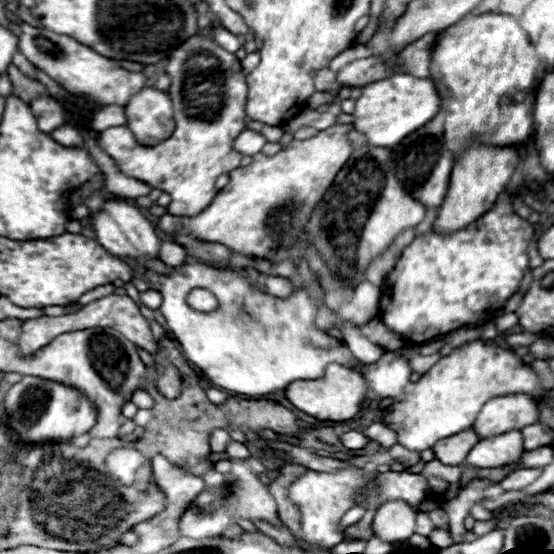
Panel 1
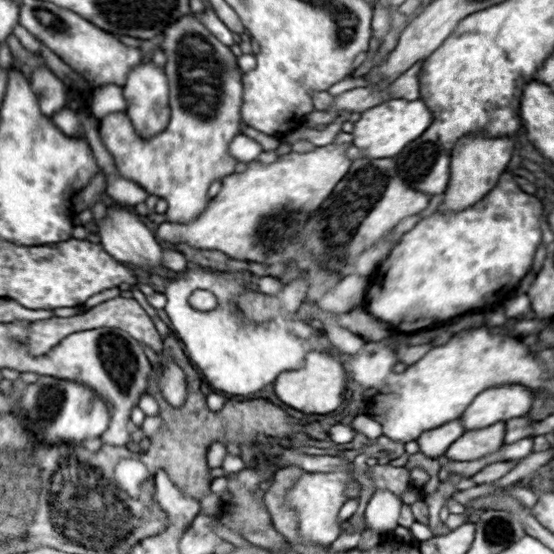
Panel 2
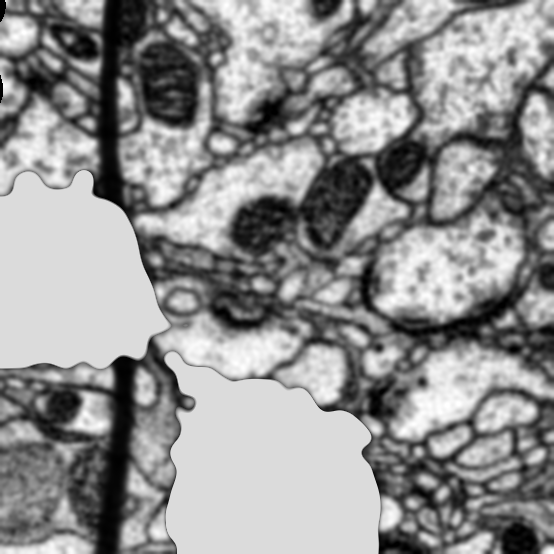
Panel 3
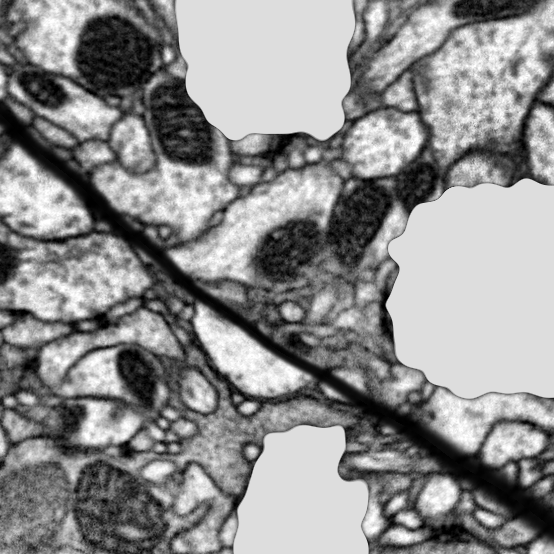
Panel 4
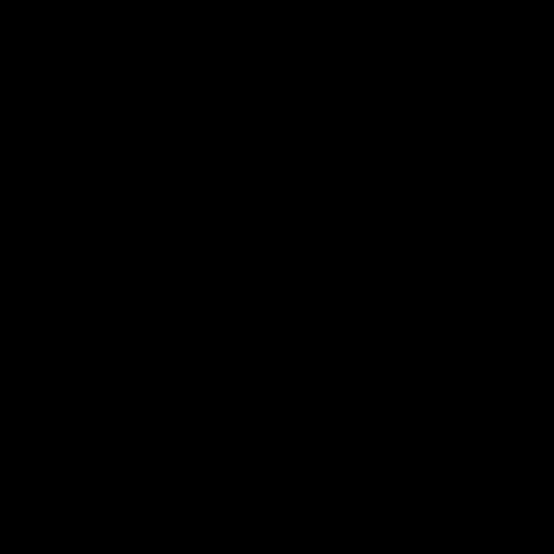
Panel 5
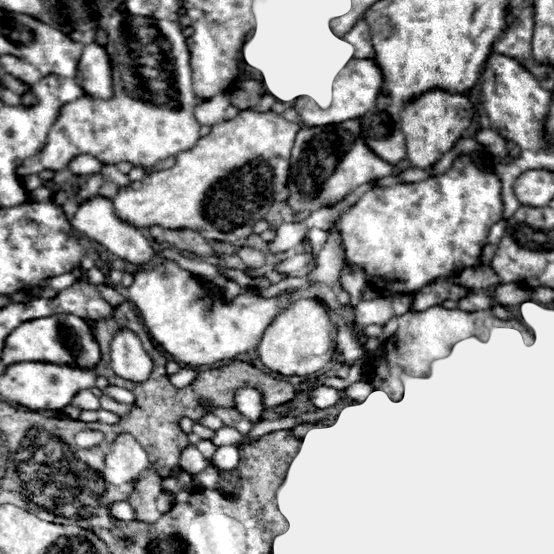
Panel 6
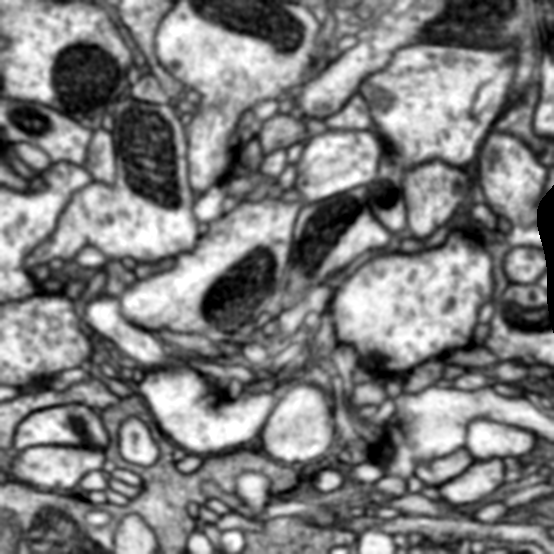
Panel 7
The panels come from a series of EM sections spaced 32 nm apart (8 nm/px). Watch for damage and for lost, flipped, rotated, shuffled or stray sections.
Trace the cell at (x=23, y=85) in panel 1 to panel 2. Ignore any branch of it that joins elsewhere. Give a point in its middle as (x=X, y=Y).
(x=22, y=60)

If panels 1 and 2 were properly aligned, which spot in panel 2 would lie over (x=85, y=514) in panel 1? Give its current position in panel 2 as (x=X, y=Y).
(x=99, y=521)

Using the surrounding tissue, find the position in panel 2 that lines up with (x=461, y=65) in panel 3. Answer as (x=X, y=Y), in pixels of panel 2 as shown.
(x=463, y=68)

